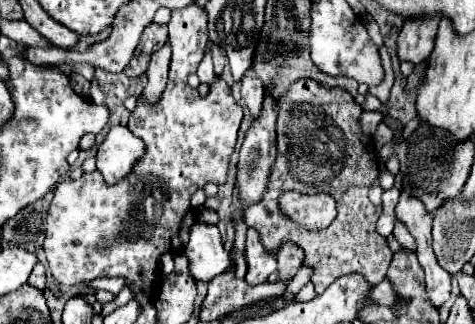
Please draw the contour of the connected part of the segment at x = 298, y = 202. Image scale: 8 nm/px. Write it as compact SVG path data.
M285 191L279 197L281 213L307 231L321 231L335 219L335 199L327 193L305 195L299 191Z

